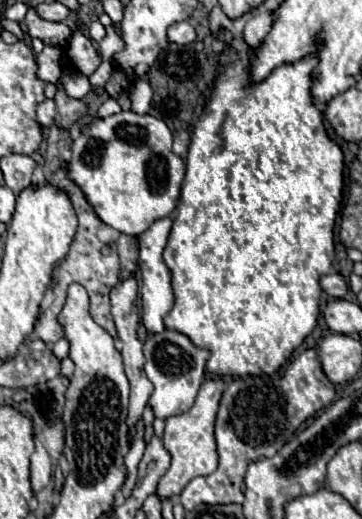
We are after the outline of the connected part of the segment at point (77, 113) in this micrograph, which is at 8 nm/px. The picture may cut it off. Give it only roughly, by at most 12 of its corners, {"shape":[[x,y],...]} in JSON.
{"shape":[[63,88],[55,94],[61,128],[71,128],[87,106],[69,98]]}

